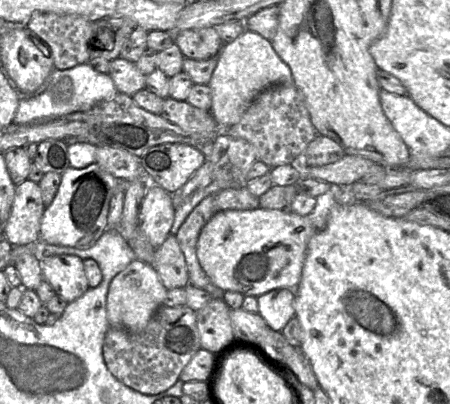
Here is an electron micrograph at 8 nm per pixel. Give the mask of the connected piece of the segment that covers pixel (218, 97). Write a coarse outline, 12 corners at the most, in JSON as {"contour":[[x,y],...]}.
{"contour":[[245,29],[208,83],[227,129],[265,89],[293,83],[272,43]]}

